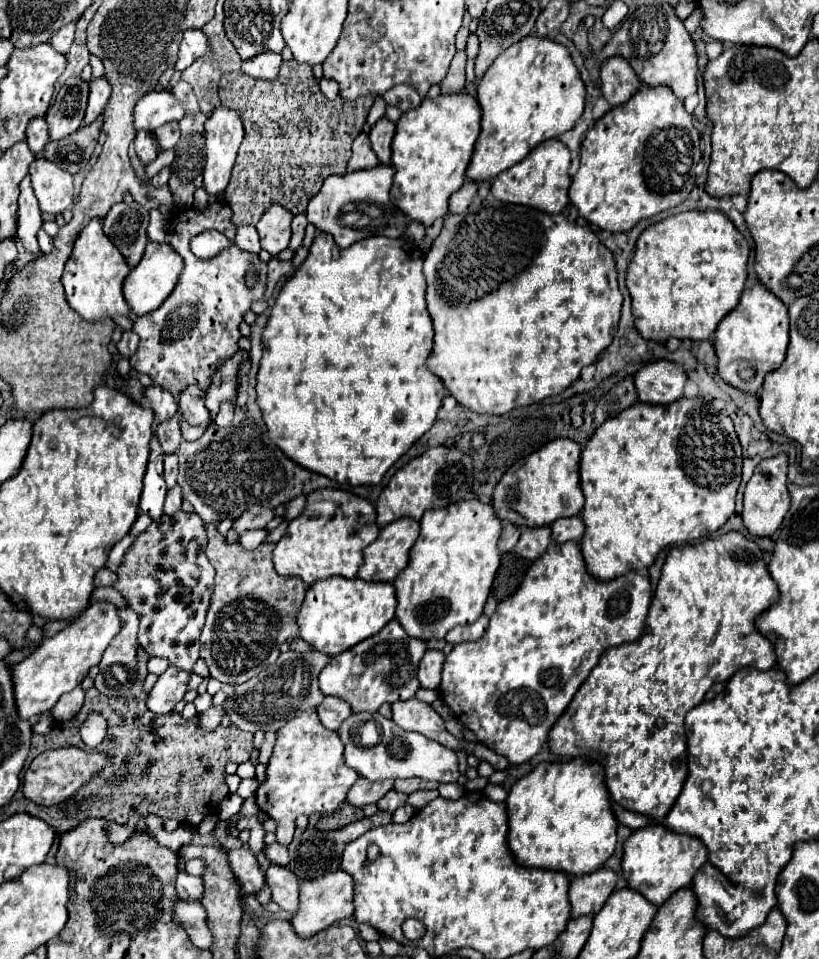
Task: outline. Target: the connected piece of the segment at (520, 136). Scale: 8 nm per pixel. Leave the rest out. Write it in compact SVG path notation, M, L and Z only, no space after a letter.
M529 34L507 48L483 74L477 86L477 100L483 110L481 134L467 168L467 178L493 180L499 172L521 162L537 144L557 138L581 118L585 108L585 82L571 58L571 52L549 38Z

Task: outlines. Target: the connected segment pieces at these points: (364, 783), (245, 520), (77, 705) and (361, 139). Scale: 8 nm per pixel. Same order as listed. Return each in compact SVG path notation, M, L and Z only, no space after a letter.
M359 778L353 788L347 794L347 802L353 806L367 806L379 802L389 790L393 790L393 780L383 782L371 782L365 778Z
M253 506L249 510L245 510L233 524L233 528L243 534L245 530L253 530L253 528L265 528L271 520L275 518L275 510L269 506Z
M75 688L73 692L67 692L65 696L61 696L61 702L55 704L53 718L59 720L59 722L67 722L67 720L75 718L75 714L83 706L83 698L85 698L85 692L81 688Z
M361 132L355 142L353 142L353 156L347 164L347 172L355 172L355 170L367 170L367 168L373 168L377 166L379 160L369 144L369 138L367 138L367 132Z

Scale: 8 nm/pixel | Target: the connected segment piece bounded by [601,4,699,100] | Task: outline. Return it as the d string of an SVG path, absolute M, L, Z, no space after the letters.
M639 6L629 18L621 22L611 40L603 48L603 58L623 56L637 70L647 86L669 86L677 98L685 100L697 92L697 50L691 34L677 18L673 6Z

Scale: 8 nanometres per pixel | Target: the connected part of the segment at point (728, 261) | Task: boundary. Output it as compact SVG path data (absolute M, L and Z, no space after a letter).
M691 210L691 212L681 212L681 214L675 214L675 216L669 216L657 224L651 224L643 230L643 234L639 236L637 240L637 246L635 246L635 254L633 254L633 260L629 264L629 270L627 270L627 290L633 298L633 316L635 316L635 326L637 330L641 332L643 338L647 340L667 340L671 336L683 340L683 338L691 338L691 340L709 340L713 334L715 334L715 328L717 324L737 306L739 302L739 296L745 288L745 280L747 280L747 260L749 260L749 244L745 242L743 234L733 226L733 222L721 214L721 212L699 212L699 210Z

